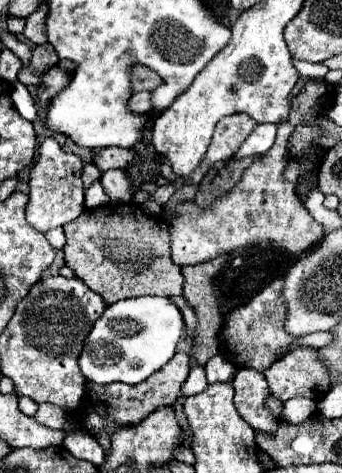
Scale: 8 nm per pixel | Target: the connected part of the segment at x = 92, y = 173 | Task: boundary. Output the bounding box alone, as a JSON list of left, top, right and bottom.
[83,164,101,188]

